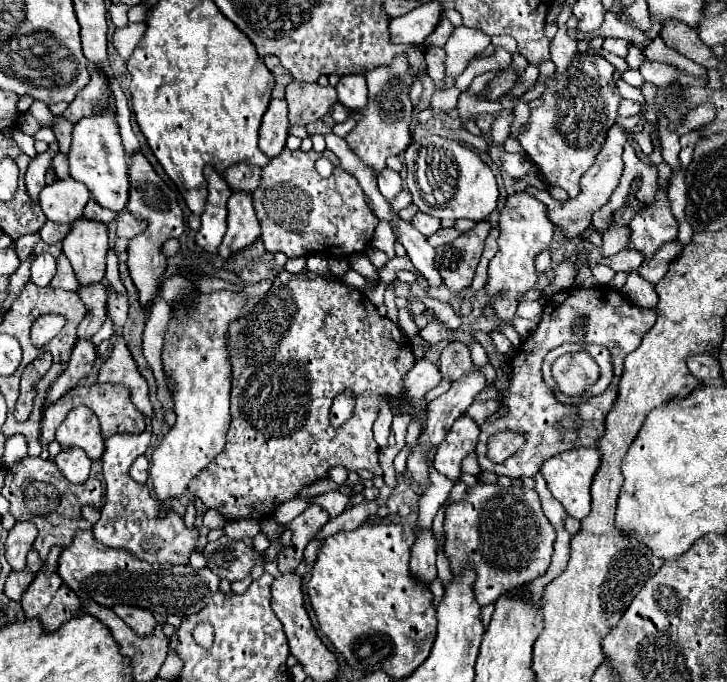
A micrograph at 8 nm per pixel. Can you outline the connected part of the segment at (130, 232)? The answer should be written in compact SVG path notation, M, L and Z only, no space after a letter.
M123 211L117 219L117 237L125 237L125 239L131 239L135 237L137 233L143 233L147 227L145 221L139 221L135 219L129 211Z

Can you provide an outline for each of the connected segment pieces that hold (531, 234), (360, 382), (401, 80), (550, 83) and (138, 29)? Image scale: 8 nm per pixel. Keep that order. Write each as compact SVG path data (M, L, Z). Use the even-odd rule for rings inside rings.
M517 193L507 197L505 207L499 211L499 251L489 263L489 279L487 279L487 295L493 301L493 309L497 317L501 319L499 331L505 331L505 335L515 347L523 344L523 338L511 327L511 319L515 317L517 309L517 297L523 295L527 289L531 289L537 281L537 271L535 271L535 255L541 253L545 247L549 247L551 237L553 237L553 223L547 217L547 207L541 203L537 197L531 193Z
M281 271L253 313L231 325L229 361L233 367L233 421L227 433L227 445L189 483L189 491L207 507L221 511L229 521L261 521L265 517L270 518L283 501L295 499L301 487L323 479L333 465L343 465L347 471L365 469L373 475L383 475L379 465L379 447L373 441L371 427L377 419L381 397L393 401L405 395L401 379L405 371L413 367L415 359L411 343L401 335L399 327L391 319L381 317L377 307L359 289L341 281L327 281L311 271L301 275ZM343 389L351 389L357 403L353 419L349 419L345 427L335 429L329 423L329 407L333 397Z
M397 55L397 59L393 59L393 67L373 69L369 75L365 75L365 79L369 87L369 103L365 109L351 113L357 119L357 127L349 131L345 141L365 163L369 163L369 167L379 173L385 169L387 157L403 153L411 141L409 123L413 105L409 101L409 87L413 77L409 75L409 63L405 63L405 55Z
M575 53L571 61L573 63L567 67L563 75L553 73L545 81L545 91L541 93L543 105L539 105L537 109L531 109L531 117L525 123L525 129L517 131L517 141L521 143L527 157L543 171L547 183L563 187L569 193L569 197L577 195L579 179L593 165L593 159L603 145L603 133L607 133L607 129L615 123L617 107L621 101L621 95L613 79L615 67L605 57L597 53Z
M129 23L127 27L121 27L121 29L115 29L111 41L113 41L113 47L115 51L127 61L135 49L135 45L139 43L139 39L143 37L145 33L145 23Z

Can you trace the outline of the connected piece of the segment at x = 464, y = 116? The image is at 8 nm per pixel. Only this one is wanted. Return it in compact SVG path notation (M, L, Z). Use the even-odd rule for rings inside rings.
M469 89L461 91L461 95L459 95L457 111L459 111L461 125L465 125L467 121L475 121L475 117L481 113L495 113L497 109L503 109L499 101L485 101L485 99L473 95Z

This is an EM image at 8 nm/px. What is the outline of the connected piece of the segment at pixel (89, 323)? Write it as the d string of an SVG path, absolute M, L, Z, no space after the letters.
M93 283L93 285L81 285L77 289L77 295L87 307L87 315L83 323L79 325L79 337L91 339L107 319L107 289L103 283Z

